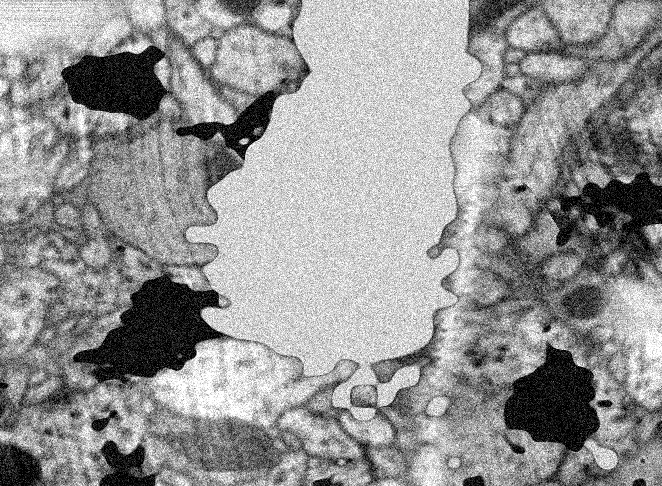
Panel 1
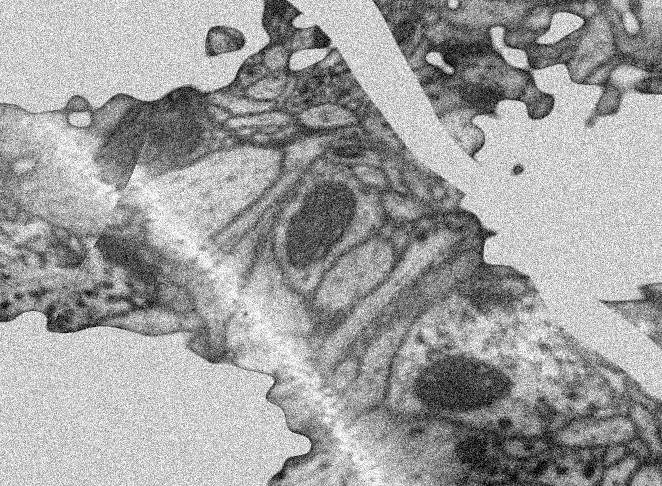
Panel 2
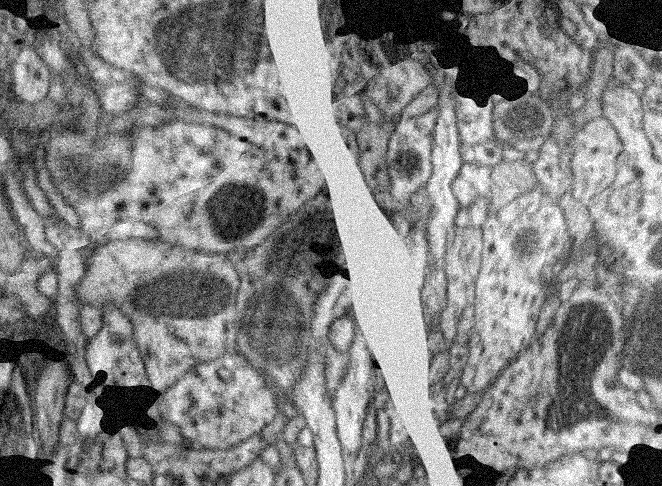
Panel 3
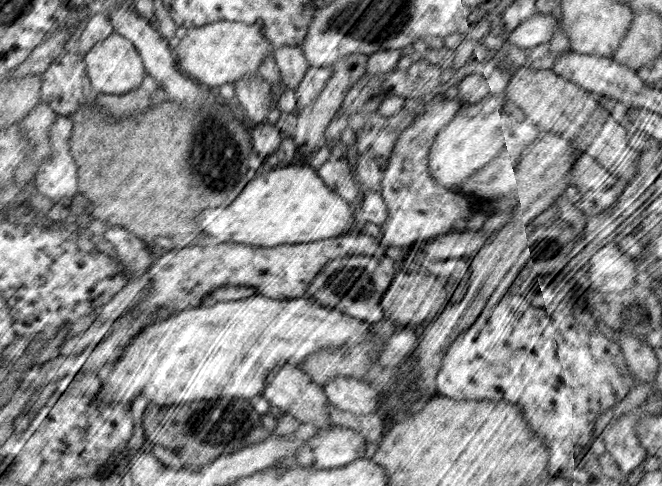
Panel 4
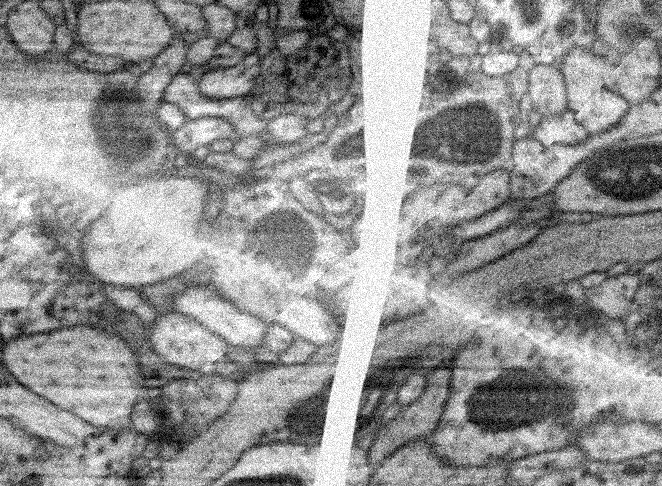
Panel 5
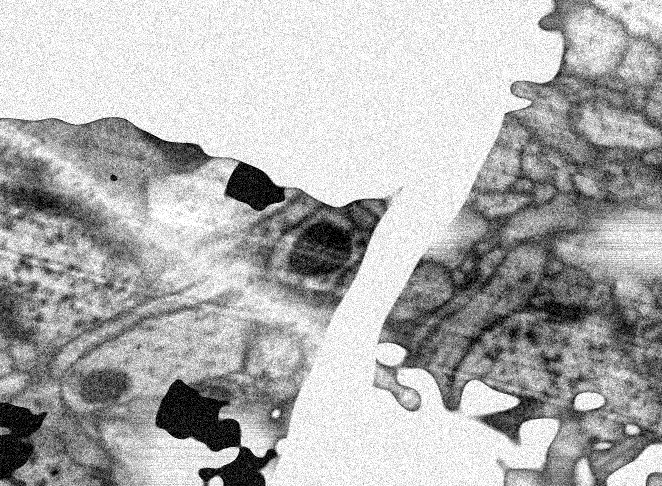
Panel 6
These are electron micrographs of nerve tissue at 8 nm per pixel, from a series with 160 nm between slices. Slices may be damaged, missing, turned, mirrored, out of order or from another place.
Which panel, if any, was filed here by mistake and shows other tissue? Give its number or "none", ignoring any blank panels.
3

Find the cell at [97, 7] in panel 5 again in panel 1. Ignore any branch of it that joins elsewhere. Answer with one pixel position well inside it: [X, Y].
[247, 56]

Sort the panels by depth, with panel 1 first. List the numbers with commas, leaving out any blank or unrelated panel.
1, 4, 6, 2, 5

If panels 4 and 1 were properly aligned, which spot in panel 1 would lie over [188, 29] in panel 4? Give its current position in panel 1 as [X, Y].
[211, 31]

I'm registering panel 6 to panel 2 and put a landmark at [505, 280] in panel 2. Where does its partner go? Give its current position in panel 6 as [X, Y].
[564, 300]

